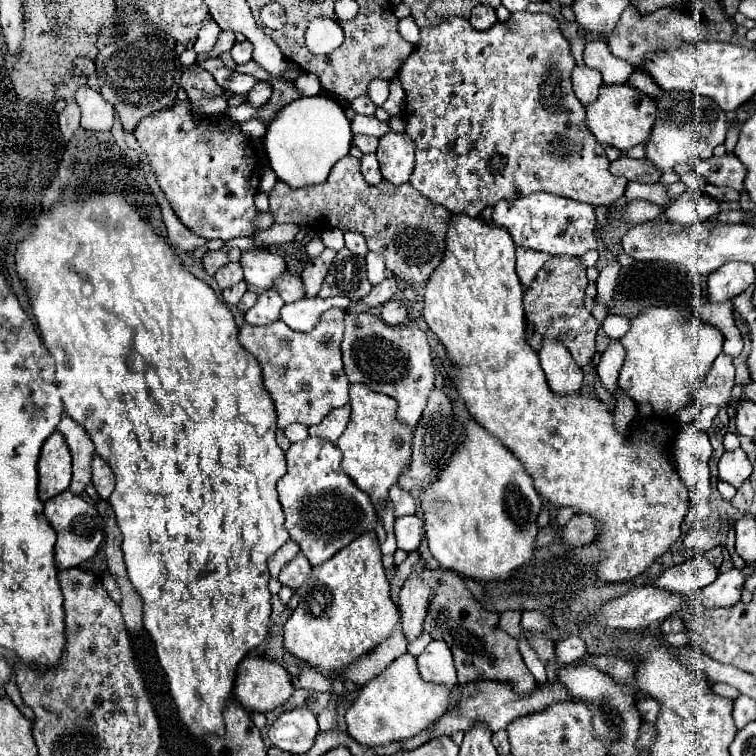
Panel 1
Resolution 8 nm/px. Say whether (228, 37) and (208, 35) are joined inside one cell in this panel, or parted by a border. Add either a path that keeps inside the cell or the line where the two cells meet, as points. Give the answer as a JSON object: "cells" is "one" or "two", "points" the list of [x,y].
{"cells":"two","points":[[198,56],[209,54],[214,49],[214,46],[216,45],[218,38],[220,37],[221,31]]}

